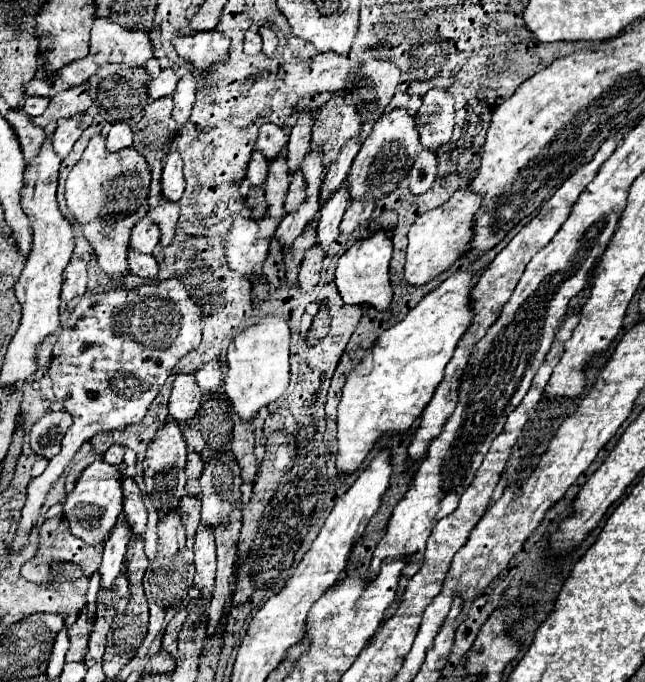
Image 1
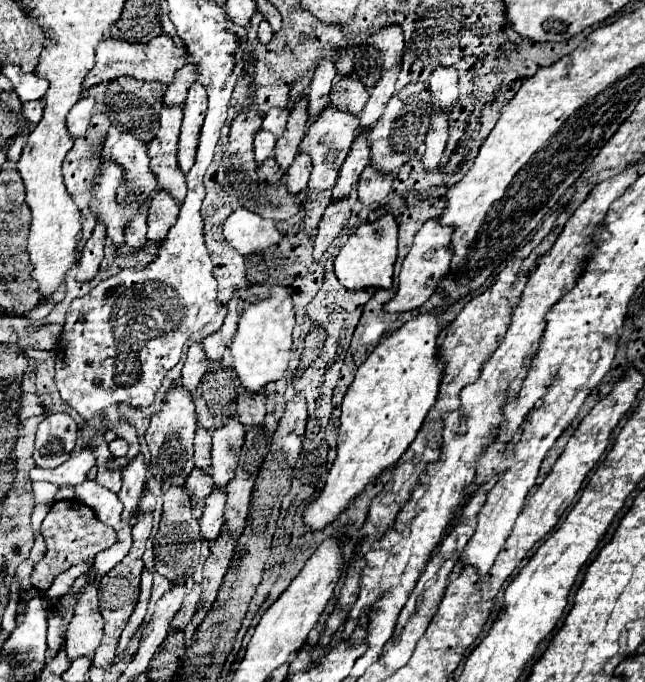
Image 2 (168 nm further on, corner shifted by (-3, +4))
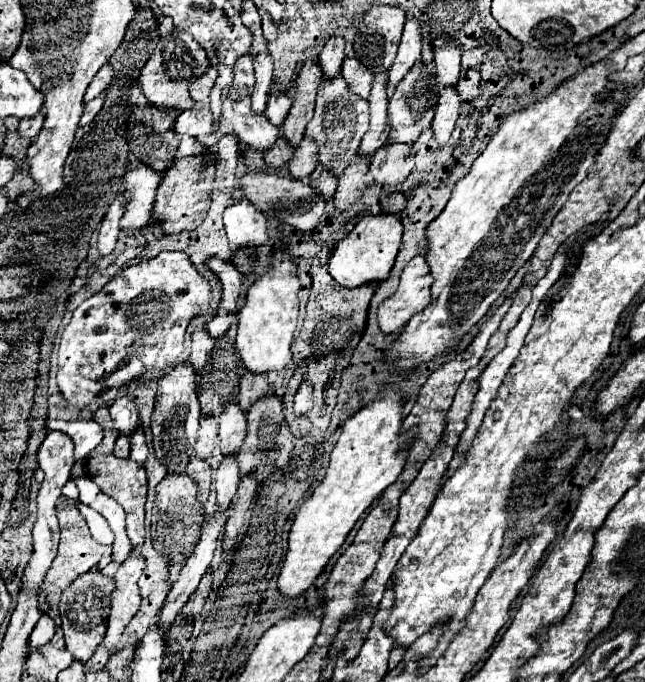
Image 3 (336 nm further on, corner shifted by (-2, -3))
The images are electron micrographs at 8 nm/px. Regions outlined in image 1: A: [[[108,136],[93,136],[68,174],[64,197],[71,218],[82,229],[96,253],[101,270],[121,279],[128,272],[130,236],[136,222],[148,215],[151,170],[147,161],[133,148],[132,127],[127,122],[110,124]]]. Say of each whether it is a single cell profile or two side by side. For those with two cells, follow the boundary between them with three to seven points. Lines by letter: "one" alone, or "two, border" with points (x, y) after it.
A: two, border (106, 138), (105, 148), (109, 152), (119, 151), (124, 147), (132, 147)

